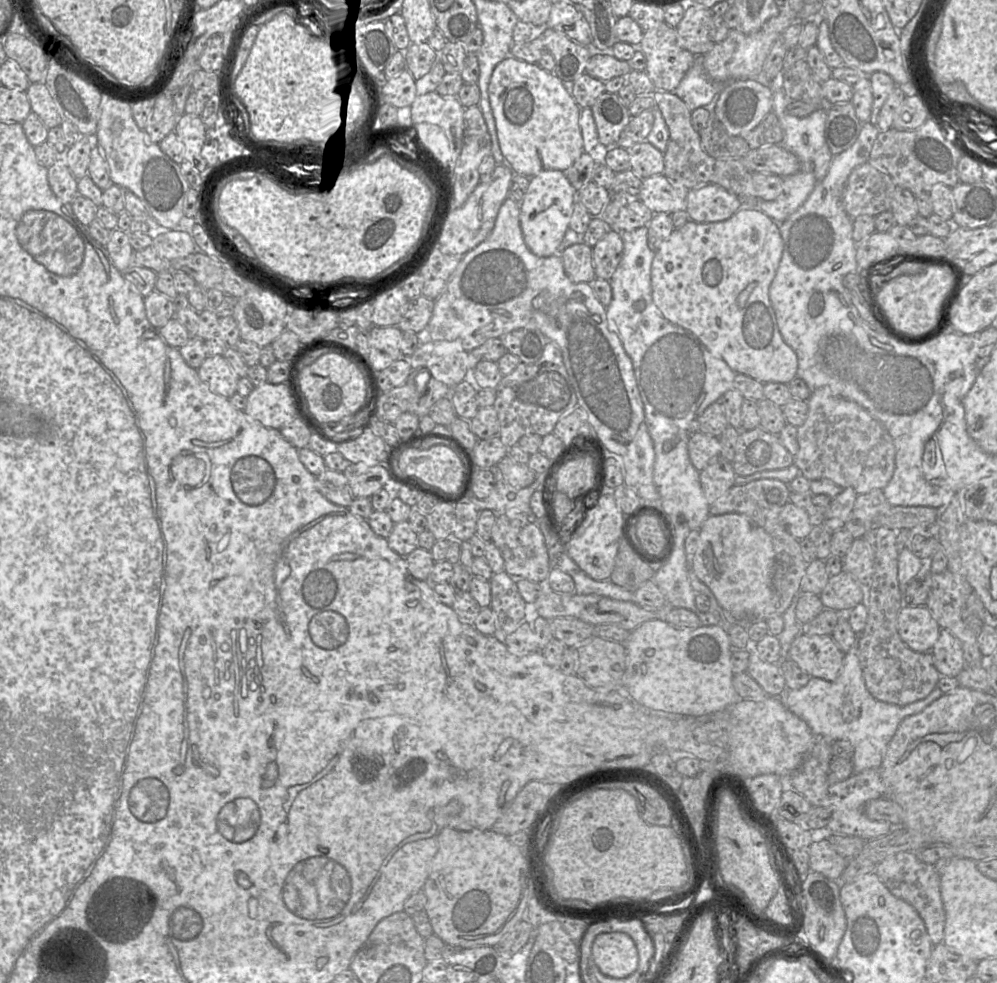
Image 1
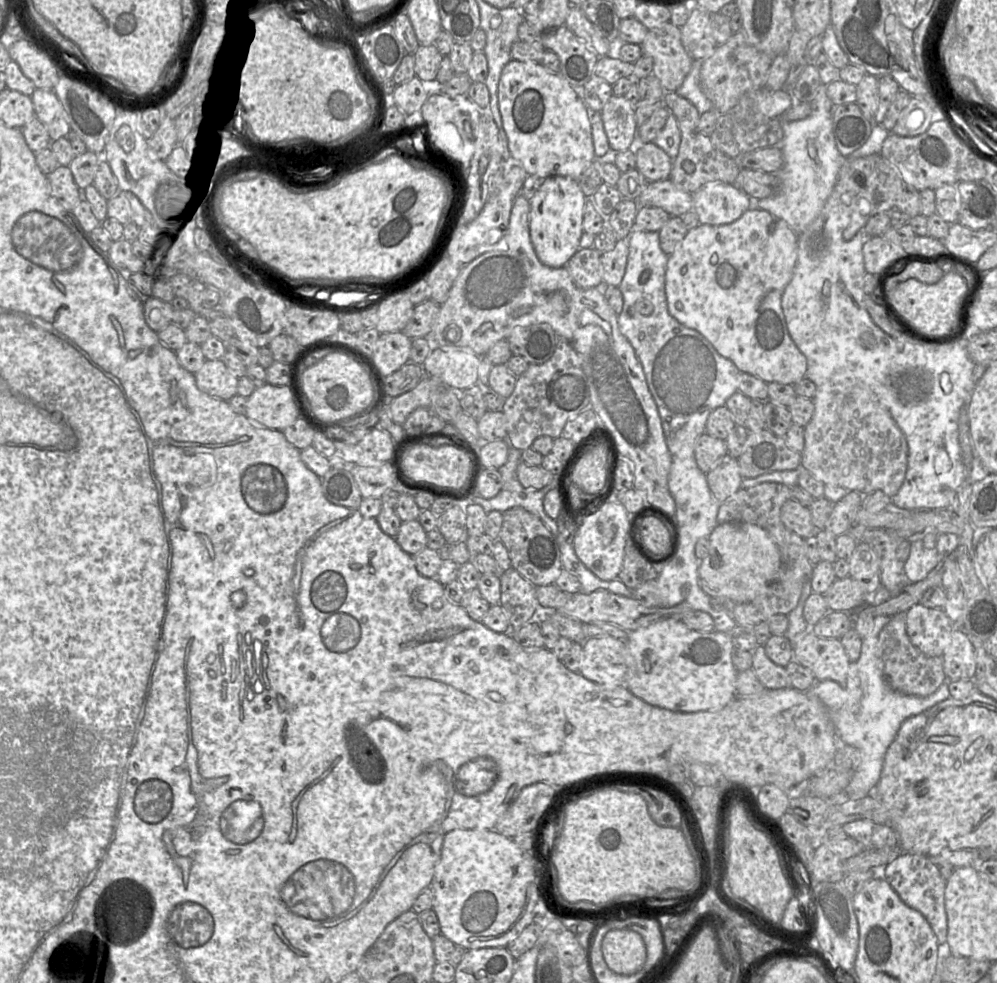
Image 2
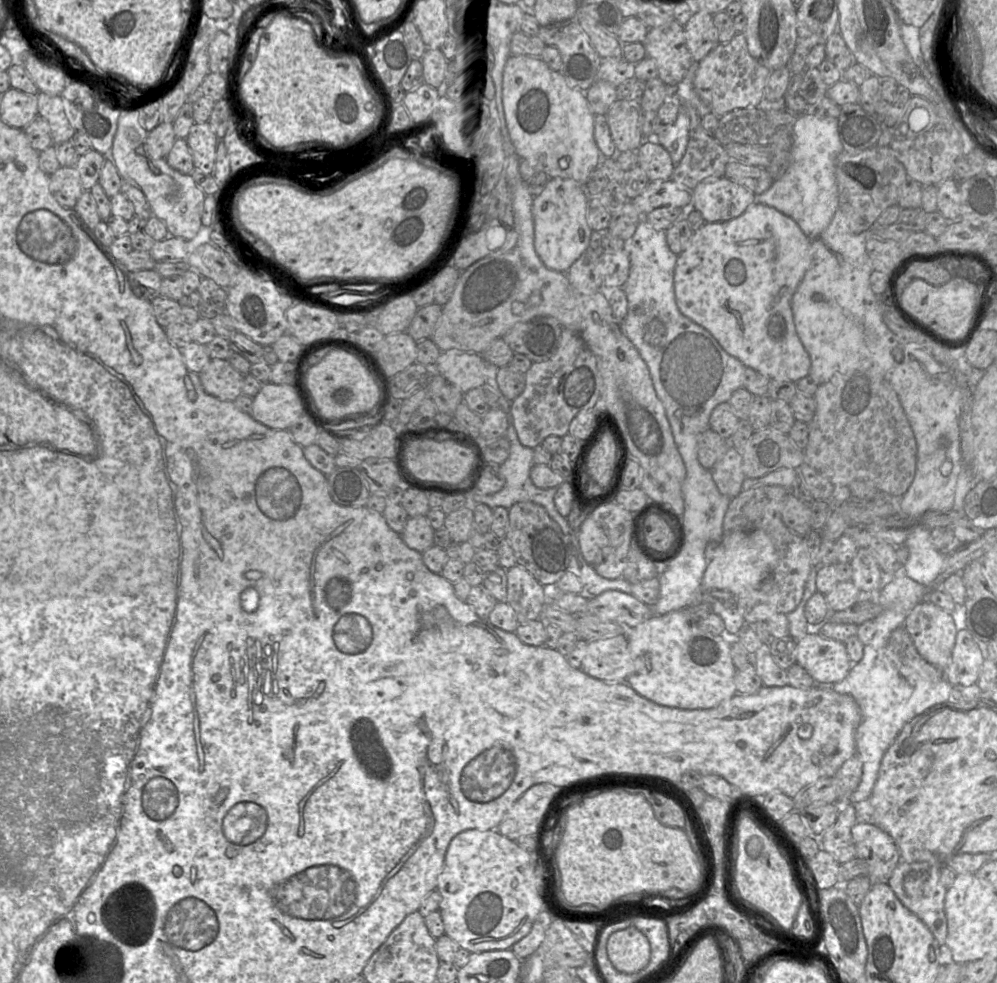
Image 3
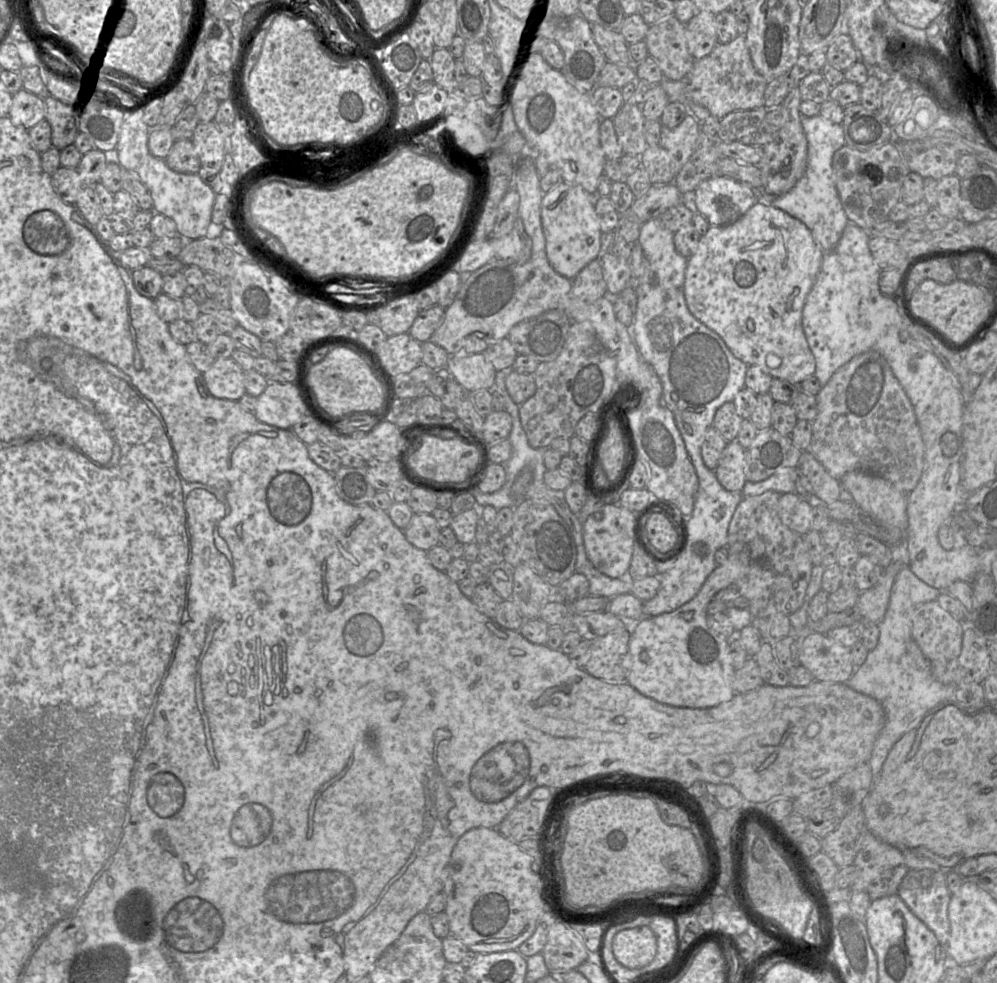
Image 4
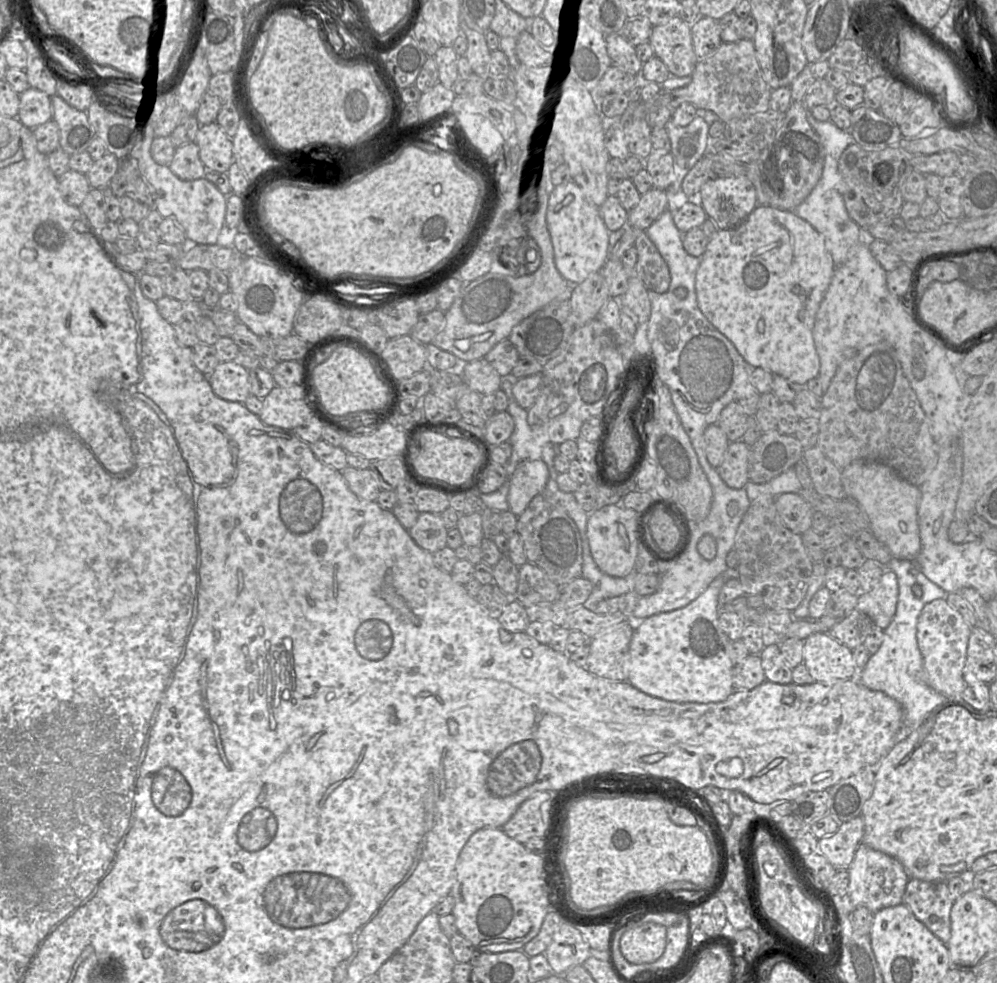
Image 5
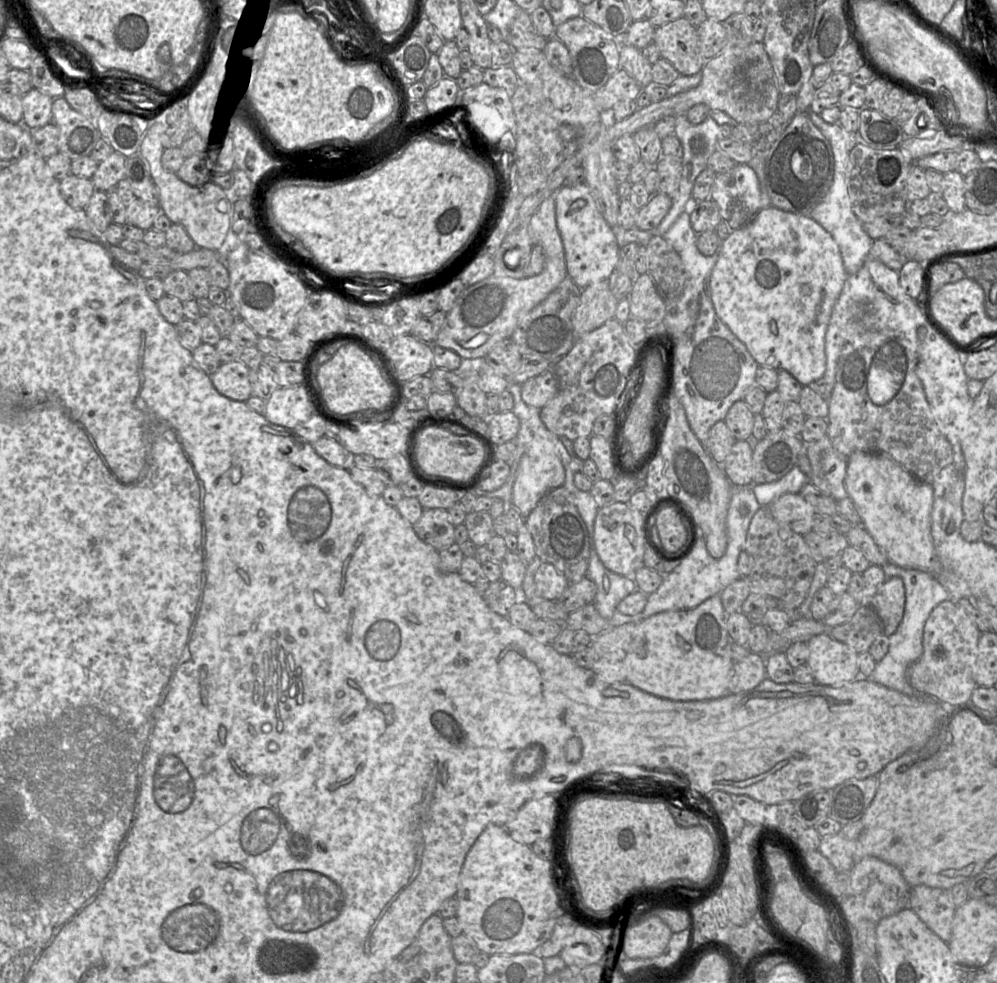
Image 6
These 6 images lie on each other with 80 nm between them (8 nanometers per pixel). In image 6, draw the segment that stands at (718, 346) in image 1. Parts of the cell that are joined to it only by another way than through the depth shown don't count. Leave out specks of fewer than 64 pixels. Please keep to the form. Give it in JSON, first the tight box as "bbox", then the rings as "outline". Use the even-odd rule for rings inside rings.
{"bbox":[708,207,848,386],"outline":[[[776,207],[760,209],[744,226],[733,230],[721,243],[717,261],[708,281],[708,293],[714,309],[721,321],[745,344],[750,354],[760,366],[789,372],[803,386],[824,376],[826,370],[825,334],[832,308],[843,288],[848,274],[838,244],[820,224],[810,216],[783,211]]]}

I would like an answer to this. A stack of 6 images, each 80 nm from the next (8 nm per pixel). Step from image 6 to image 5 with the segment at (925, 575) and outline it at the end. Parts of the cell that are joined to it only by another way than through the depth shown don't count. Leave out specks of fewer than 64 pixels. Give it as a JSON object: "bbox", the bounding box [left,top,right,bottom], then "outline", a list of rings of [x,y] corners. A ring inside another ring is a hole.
{"bbox":[855,558,948,731],"outline":[[[892,558],[884,569],[893,571],[897,576],[899,593],[896,612],[889,626],[883,631],[884,638],[879,650],[870,656],[866,666],[858,672],[855,679],[866,688],[882,692],[894,699],[903,710],[904,726],[914,731],[948,703],[946,697],[923,681],[923,658],[917,642],[917,621],[923,607],[933,600],[945,599],[948,593],[929,580],[915,561]]]}

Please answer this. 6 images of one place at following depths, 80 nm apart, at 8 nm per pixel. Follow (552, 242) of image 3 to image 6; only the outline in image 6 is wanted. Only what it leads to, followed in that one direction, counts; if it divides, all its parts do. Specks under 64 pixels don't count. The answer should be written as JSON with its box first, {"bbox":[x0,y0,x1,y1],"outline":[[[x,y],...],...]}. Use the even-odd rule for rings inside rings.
{"bbox":[554,182,620,289],"outline":[[[585,182],[563,186],[555,194],[554,200],[557,228],[565,252],[567,275],[581,289],[607,281],[617,268],[620,247],[614,230],[600,213],[590,188]]]}

